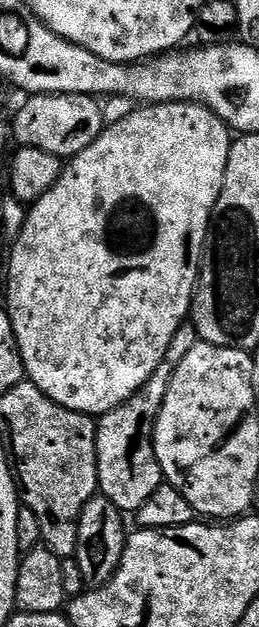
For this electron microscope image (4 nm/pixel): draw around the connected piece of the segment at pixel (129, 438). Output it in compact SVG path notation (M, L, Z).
M161 364L153 377L127 403L120 404L115 410L97 420L97 487L100 495L106 496L122 513L136 514L143 502L147 502L147 498L151 498L151 494L155 494L155 490L159 490L163 483L159 458L153 445L153 431L163 402L167 398L167 386L171 386L173 370L174 365Z

